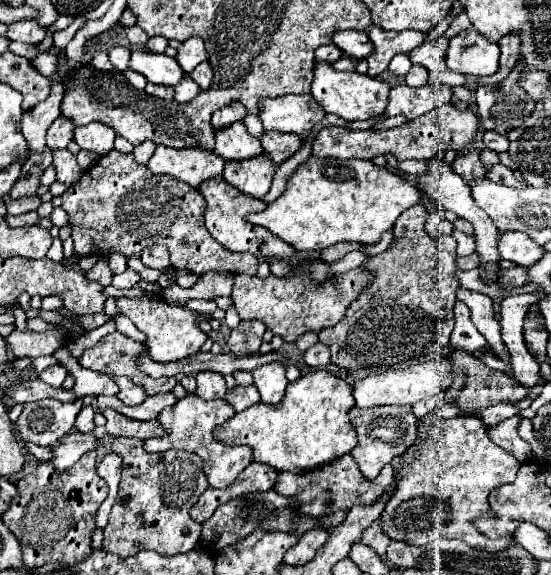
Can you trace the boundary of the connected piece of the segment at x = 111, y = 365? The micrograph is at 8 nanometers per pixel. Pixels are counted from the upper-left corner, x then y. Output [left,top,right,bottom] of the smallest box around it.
[78,333,178,395]

